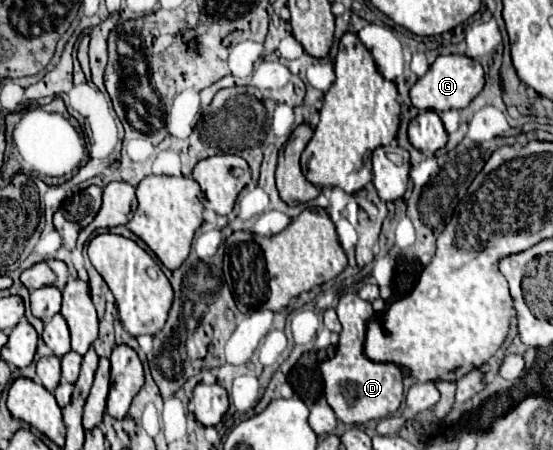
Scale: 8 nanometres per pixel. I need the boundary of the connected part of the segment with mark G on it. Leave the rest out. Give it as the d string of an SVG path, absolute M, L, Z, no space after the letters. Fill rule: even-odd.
M448 54L438 56L430 70L418 78L418 82L410 90L410 100L420 110L434 110L434 112L446 112L446 110L462 110L466 108L484 88L484 70L480 62L462 56L462 54Z

